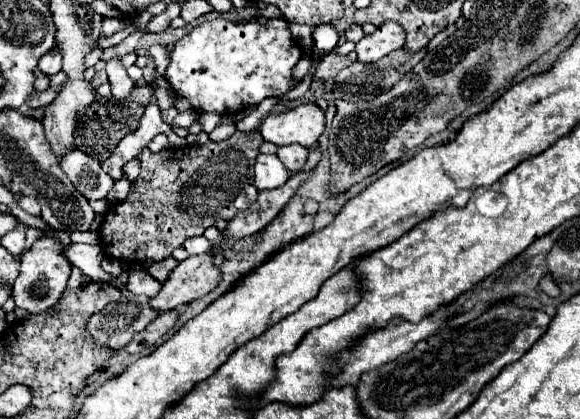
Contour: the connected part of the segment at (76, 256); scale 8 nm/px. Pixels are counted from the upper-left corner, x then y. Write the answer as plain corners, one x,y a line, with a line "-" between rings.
70,244
68,248
64,248
64,256
68,256
70,264
80,268
94,282
110,282
110,274
106,274
100,268
100,262
104,258
104,248
102,246

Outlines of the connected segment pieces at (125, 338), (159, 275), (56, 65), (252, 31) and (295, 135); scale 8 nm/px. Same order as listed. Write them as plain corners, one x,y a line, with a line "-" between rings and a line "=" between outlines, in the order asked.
122,290
122,298
108,304
100,312
92,314
86,324
86,334
100,346
110,350
122,350
136,332
146,328
154,320
146,296
136,296
=
166,258
166,260
160,260
160,262
154,262
150,268
148,268
148,274
154,276
156,280
166,280
166,276
172,272
172,268
176,266
178,262
174,258
=
48,52
38,60
38,70
46,76
54,76
62,70
62,56
58,52
=
216,18
196,26
174,44
166,80
178,96
192,104
194,110
234,114
242,108
258,106
268,96
290,92
296,86
294,66
300,58
302,48
296,44
284,18
274,18
268,24
=
302,104
282,114
270,114
262,126
260,134
266,142
276,144
278,148
300,144
312,148
318,136
324,132
324,112
316,104

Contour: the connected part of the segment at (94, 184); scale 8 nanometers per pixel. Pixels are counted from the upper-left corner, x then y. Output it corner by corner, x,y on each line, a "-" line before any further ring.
68,150
60,158
60,168
66,172
74,188
88,200
106,198
114,186
112,178
102,170
100,162
92,156
82,154
80,150

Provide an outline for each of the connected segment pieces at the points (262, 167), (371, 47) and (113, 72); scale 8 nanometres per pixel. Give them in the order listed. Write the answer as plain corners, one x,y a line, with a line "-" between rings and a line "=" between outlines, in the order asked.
258,154
254,166
254,186
258,190
272,190
288,180
290,172
282,166
276,154
=
388,20
384,24
380,24
376,28
374,34
364,36
358,44
356,44
356,54
360,62
374,62
384,58
386,54
398,50
404,46
406,40
406,32
402,28
402,24
=
112,58
106,62
106,72
108,72
108,80
112,86
112,94
116,98
124,98
132,92
134,82
130,80
130,76
126,74
126,68
122,66
120,58

